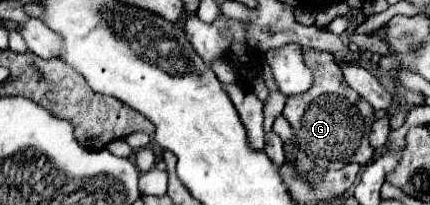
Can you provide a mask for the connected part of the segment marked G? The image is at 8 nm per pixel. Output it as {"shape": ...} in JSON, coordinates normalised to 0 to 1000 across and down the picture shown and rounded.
{"shape":[[[716,244],[707,273],[716,322],[726,322],[730,410],[712,459],[674,468],[656,546],[693,673],[698,732],[753,829],[791,829],[805,800],[860,800],[870,771],[870,722],[860,712],[856,654],[874,585],[870,527],[842,478],[833,478],[828,507],[828,459],[805,420],[791,312],[772,263]]]}

